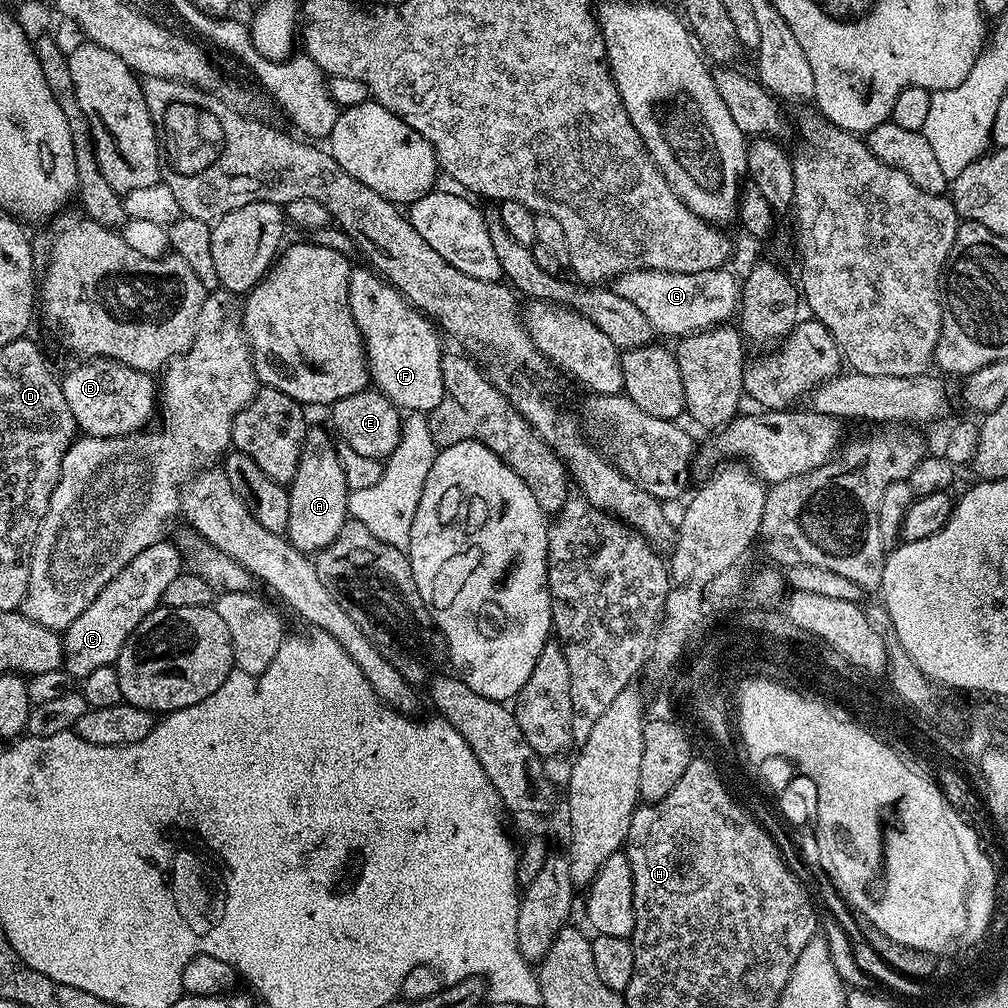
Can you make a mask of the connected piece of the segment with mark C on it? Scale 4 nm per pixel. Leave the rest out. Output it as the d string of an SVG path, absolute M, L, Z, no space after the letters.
M162 539L154 546L146 546L146 550L142 550L142 554L138 554L138 558L134 558L134 562L130 562L130 566L126 566L126 570L118 574L118 578L110 581L98 594L98 598L94 598L94 602L90 602L90 606L86 606L86 610L82 610L82 614L78 614L78 618L74 618L74 622L70 622L70 626L64 629L64 671L69 672L73 678L82 678L90 674L90 670L115 665L118 654L122 654L122 646L126 646L126 638L134 634L138 622L142 622L146 614L161 607L166 586L170 586L170 582L174 582L174 578L178 578L181 571L182 557L175 543Z

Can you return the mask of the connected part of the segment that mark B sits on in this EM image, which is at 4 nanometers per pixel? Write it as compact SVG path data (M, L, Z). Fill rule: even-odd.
M93 356L91 358L81 359L81 364L76 364L69 370L65 376L62 376L60 385L62 386L62 394L66 394L66 406L70 406L70 414L74 414L74 422L77 429L85 436L97 436L98 438L110 438L111 436L130 436L133 432L141 431L145 427L144 424L148 419L153 419L154 413L158 408L158 386L151 375L134 370L130 366L126 366L117 360L111 360L109 356Z

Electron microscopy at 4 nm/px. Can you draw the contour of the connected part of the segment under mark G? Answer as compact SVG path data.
M722 267L699 270L697 273L672 273L643 268L641 272L625 272L623 276L615 277L610 287L646 314L653 333L683 338L727 324L737 315L742 284L728 271L727 267Z

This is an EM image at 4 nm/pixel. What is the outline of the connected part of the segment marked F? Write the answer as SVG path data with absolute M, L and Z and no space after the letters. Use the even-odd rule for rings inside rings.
M368 266L363 267L353 267L350 274L350 312L364 339L371 383L375 391L382 393L391 404L405 413L430 413L440 405L446 391L444 352L440 349L441 333L429 317L420 309L412 307L404 295L392 287L379 272Z

